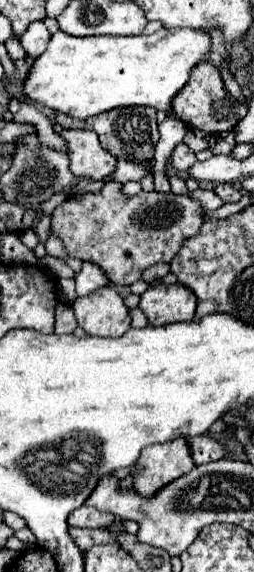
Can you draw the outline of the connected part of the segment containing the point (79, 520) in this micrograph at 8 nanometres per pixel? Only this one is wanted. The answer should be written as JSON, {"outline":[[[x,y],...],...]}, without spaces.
{"outline":[[[80,506],[78,510],[70,512],[68,524],[70,526],[80,526],[80,528],[102,528],[114,520],[112,514],[106,514],[102,510],[94,510],[92,506]]]}

